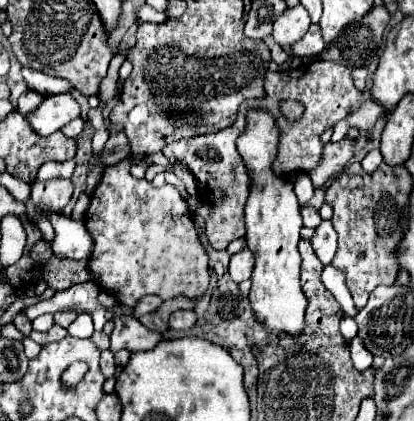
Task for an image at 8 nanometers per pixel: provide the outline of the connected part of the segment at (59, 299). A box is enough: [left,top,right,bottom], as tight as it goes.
[21,282,133,330]

